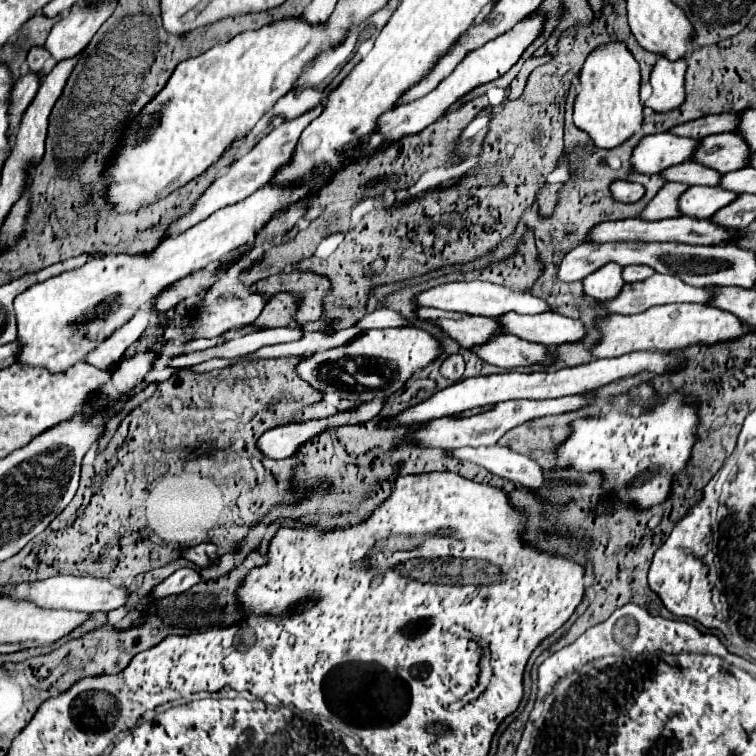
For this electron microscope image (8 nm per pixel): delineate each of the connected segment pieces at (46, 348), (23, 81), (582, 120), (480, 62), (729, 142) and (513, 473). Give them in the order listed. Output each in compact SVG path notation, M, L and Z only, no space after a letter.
M264 186L240 204L232 204L214 212L206 220L192 226L180 236L162 240L146 254L108 254L90 260L80 268L62 272L44 282L32 284L14 298L14 312L18 320L20 352L16 360L26 366L44 366L48 372L64 372L76 362L82 362L98 344L102 344L120 326L132 320L142 308L152 304L160 292L188 274L216 264L232 248L252 240L256 230L264 226L280 208L300 200L308 194L304 186Z
M26 72L16 82L16 92L12 96L12 144L16 138L16 126L20 124L20 116L28 108L28 104L34 100L36 90L40 86L40 74L38 72Z
M622 40L606 42L590 50L582 70L578 96L574 100L574 124L588 132L596 146L612 148L630 138L642 124L640 68Z
M532 14L530 18L524 18L520 20L520 24L516 24L512 30L508 30L504 36L498 36L496 40L490 40L488 44L472 50L458 66L456 70L444 78L438 88L434 88L430 94L426 94L424 98L418 98L414 102L408 102L408 104L400 104L396 106L396 110L388 112L388 116L384 116L384 120L380 120L380 128L378 132L384 136L384 142L392 142L392 140L398 140L406 134L416 134L420 130L424 130L426 126L430 126L434 120L438 120L444 110L456 102L458 98L462 98L466 92L470 92L472 88L480 86L480 84L486 84L498 76L502 76L504 72L508 72L516 60L520 58L520 54L524 52L524 48L542 32L542 16L536 16Z
M724 132L724 134L712 134L698 142L694 150L694 160L700 164L706 164L708 168L724 174L732 172L736 168L746 166L750 156L748 146L736 132Z
M480 446L480 448L454 448L446 452L452 458L474 462L496 476L508 478L528 488L540 488L544 482L540 466L528 456L516 454L504 446Z

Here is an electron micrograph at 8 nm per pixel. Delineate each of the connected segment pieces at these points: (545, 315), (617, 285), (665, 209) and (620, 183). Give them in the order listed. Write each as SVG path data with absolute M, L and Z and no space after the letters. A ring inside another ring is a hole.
M542 312L542 314L502 314L496 318L504 332L516 334L522 340L534 340L544 346L576 342L584 336L584 326L578 320L560 316L556 312Z
M608 262L602 268L590 272L582 284L584 284L584 292L596 300L610 300L614 298L620 288L624 286L622 280L622 270L624 266L616 264L616 262Z
M668 182L666 186L662 186L658 190L658 194L640 212L640 218L642 220L662 220L662 218L680 216L680 212L676 212L676 196L680 196L680 192L684 192L684 188L688 188L688 186L676 184L676 182Z
M614 180L610 184L610 194L614 200L620 200L620 202L636 202L638 198L644 196L644 188L628 180Z

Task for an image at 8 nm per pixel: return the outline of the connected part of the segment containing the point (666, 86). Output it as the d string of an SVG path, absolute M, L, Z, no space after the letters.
M658 54L658 60L650 74L652 94L646 100L646 106L656 112L678 108L684 102L684 72L686 58L672 62L664 54Z

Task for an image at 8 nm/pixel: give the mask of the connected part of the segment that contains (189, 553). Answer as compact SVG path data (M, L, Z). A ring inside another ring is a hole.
M202 542L202 544L196 544L196 546L186 546L180 550L184 558L188 558L190 562L194 562L196 566L206 566L210 560L218 562L218 548L210 542Z

